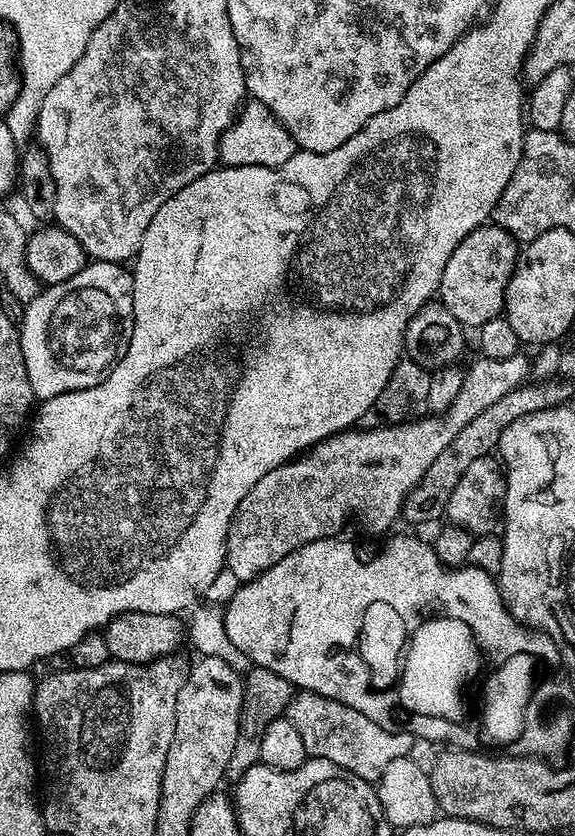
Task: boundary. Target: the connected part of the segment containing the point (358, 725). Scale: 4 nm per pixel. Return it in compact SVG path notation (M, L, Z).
M302 690L295 693L288 704L286 718L297 727L298 734L301 735L311 759L334 762L335 765L342 766L369 782L379 781L387 766L396 759L407 757L412 752L410 751L412 746L416 744L415 737L409 732L380 727L366 717L366 714L361 714L353 707L346 706L345 703L318 695L316 692Z

